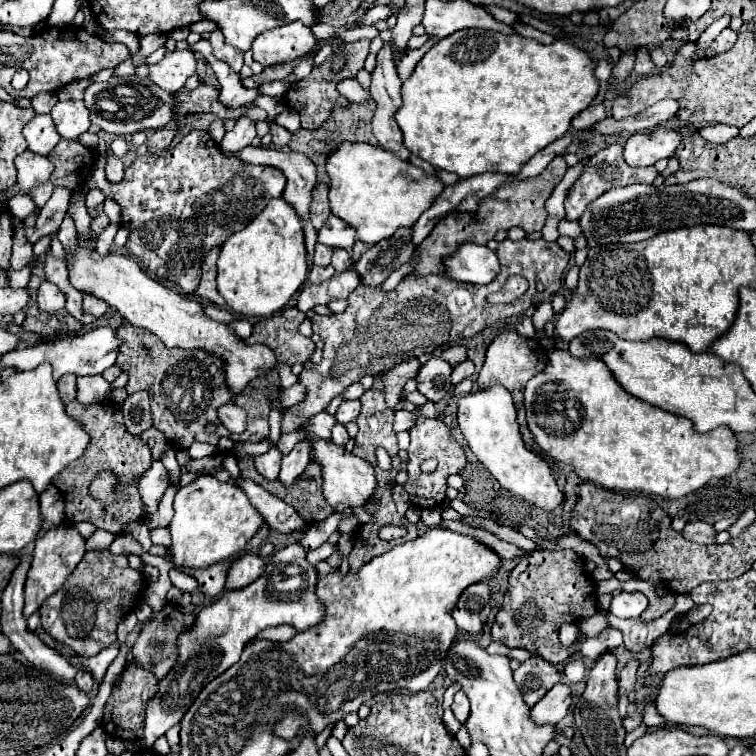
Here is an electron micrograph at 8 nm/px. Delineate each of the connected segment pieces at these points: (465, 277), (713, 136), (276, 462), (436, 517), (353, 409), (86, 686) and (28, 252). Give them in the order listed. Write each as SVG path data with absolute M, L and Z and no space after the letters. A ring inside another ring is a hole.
M469 243L457 249L455 255L447 257L445 267L451 279L475 285L487 285L489 271L501 271L495 251L491 251L485 245L469 245Z
M705 125L701 127L701 135L711 143L727 143L739 136L739 129L729 125Z
M271 447L267 453L259 455L255 459L255 469L265 477L265 479L277 479L279 475L279 465L281 465L281 451L277 447Z
M439 507L421 509L421 521L423 521L427 527L437 527L437 525L441 523L441 509L439 509Z
M345 401L339 405L337 413L335 413L335 419L337 423L349 423L349 421L355 421L357 415L359 415L359 409L361 409L361 403L359 401Z
M79 671L77 673L77 677L75 677L75 685L81 689L81 691L91 691L91 687L95 685L95 681L93 681L93 677L91 677L91 673L89 671Z
M17 227L15 229L15 237L13 237L13 257L11 257L11 267L13 269L23 269L27 265L35 267L37 265L37 257L33 253L33 243L27 241L25 237L25 227Z

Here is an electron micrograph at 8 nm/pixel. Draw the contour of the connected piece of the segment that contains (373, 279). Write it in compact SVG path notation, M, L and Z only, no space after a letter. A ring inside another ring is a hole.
M413 227L397 229L391 239L375 243L355 261L355 271L361 275L361 285L379 287L395 269L413 257L415 247L411 241L411 231Z

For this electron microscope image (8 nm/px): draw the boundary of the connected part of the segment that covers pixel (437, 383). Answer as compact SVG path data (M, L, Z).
M431 357L417 375L417 389L433 403L445 399L451 391L451 365L439 357Z

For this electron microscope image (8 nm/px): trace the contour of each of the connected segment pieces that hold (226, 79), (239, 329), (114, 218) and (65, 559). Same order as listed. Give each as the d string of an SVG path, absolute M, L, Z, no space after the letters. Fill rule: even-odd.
M201 39L197 43L188 45L193 52L200 52L207 63L210 65L219 83L221 83L221 99L225 107L231 105L245 105L255 101L257 97L261 97L259 89L247 89L241 85L239 75L233 73L229 67L225 67L225 63L217 61L213 55L211 44L208 40Z
M241 317L241 319L235 319L235 321L231 321L231 323L227 323L227 327L235 333L235 335L239 335L241 339L247 339L249 335L251 335L251 329L253 329L253 325L245 319L245 317Z
M105 199L103 213L109 217L111 225L121 225L121 207L113 199Z
M67 525L51 527L43 537L39 537L35 541L33 561L31 561L31 569L27 573L27 583L25 583L25 609L23 609L23 613L27 617L33 615L35 611L39 611L41 603L65 583L67 575L83 559L83 553L85 553L85 539L71 525L69 527Z

